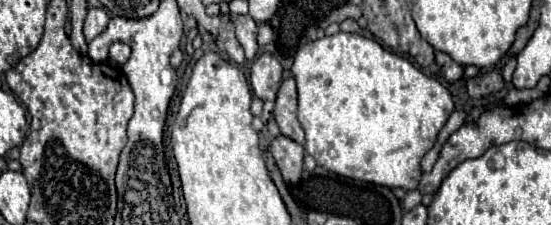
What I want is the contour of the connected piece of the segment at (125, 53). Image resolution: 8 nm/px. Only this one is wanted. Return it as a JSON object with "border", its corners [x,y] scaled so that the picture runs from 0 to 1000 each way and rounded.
{"border":[[[209,187],[198,213],[198,267],[212,276],[212,284],[227,284],[234,267],[234,240],[238,240],[238,213],[223,187]]]}

